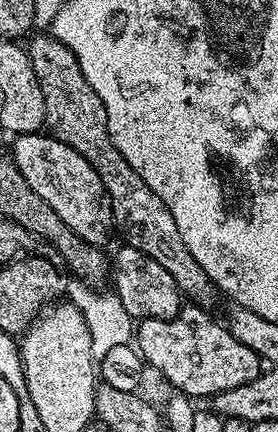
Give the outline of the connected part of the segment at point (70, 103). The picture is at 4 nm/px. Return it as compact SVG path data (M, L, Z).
M52 34L36 36L28 41L27 51L43 90L48 135L71 146L71 150L83 154L83 158L91 162L95 174L99 174L103 182L106 196L113 203L113 222L116 231L125 235L124 243L135 250L143 250L147 258L155 258L155 262L175 278L186 301L198 308L212 309L212 304L219 299L217 287L207 278L203 266L191 258L191 250L187 250L187 242L183 242L183 234L179 234L179 226L175 226L175 218L171 218L171 210L167 210L163 198L159 198L159 194L131 170L127 158L119 154L109 133L107 110L91 82L87 82L75 54Z

